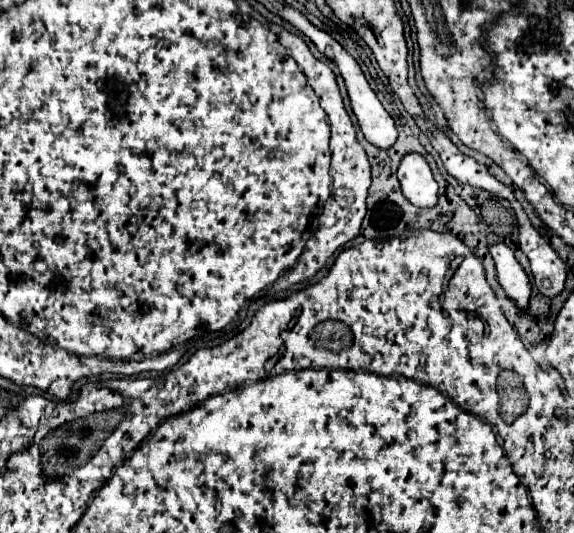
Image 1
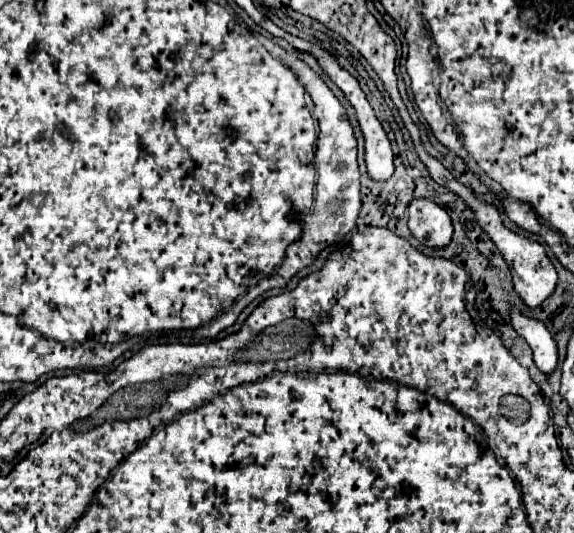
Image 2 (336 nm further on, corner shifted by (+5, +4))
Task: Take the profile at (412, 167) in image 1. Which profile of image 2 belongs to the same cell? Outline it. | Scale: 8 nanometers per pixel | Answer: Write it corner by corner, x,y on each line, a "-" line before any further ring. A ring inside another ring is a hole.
416,198
408,204
408,228
428,248
442,248
452,238
452,220
448,212
428,198

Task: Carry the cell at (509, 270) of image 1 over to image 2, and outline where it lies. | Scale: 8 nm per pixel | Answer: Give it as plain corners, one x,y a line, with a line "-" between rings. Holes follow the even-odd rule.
516,306
510,308
510,320
512,328
530,344
536,366
544,374
550,374
558,364
558,352
556,352
556,342
552,340
544,322
536,318
526,318
522,310

